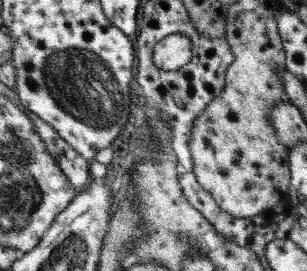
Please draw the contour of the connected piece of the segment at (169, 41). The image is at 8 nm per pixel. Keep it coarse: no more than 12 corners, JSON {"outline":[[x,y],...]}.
{"outline":[[165,36],[155,48],[155,63],[178,71],[193,57],[192,39]]}

